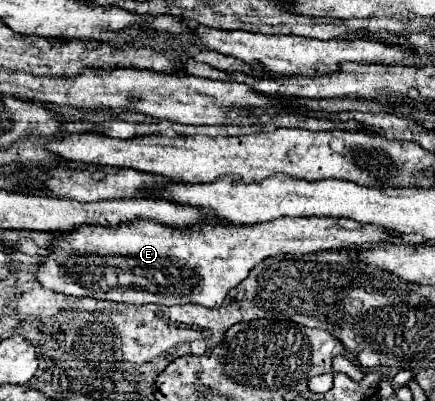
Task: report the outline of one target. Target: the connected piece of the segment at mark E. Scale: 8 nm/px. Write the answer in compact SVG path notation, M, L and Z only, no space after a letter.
M278 218L272 222L258 222L258 224L208 224L206 228L170 228L166 224L158 224L156 220L134 220L122 222L116 228L102 228L102 226L80 226L68 232L56 234L50 244L50 254L42 256L40 268L36 272L36 280L52 290L66 296L90 296L108 302L122 302L132 306L144 304L160 304L160 306L174 306L174 304L200 304L206 308L218 308L234 286L238 286L248 272L260 264L264 258L272 258L278 254L314 254L322 250L346 250L358 248L364 244L376 242L392 242L396 236L384 228L374 224L358 224L354 220L342 218Z

